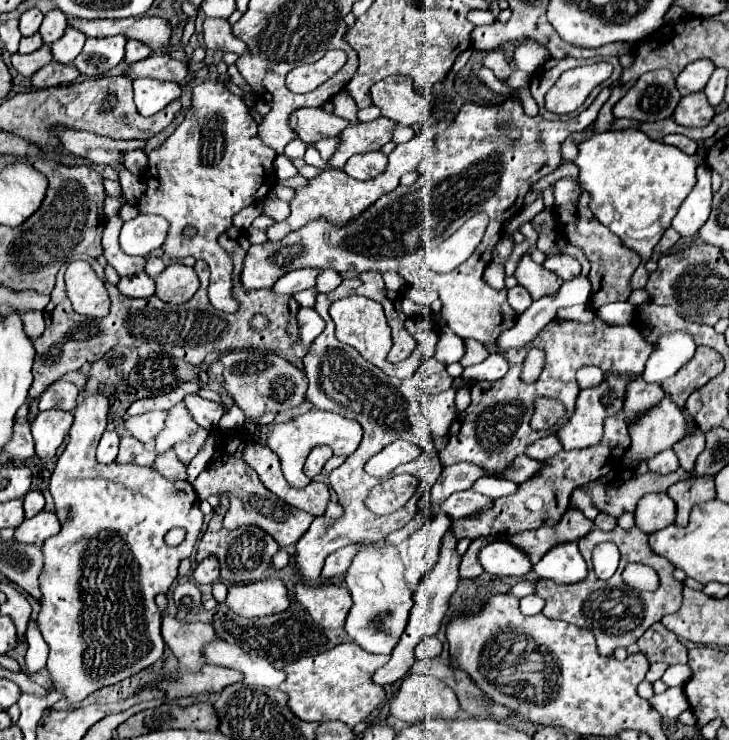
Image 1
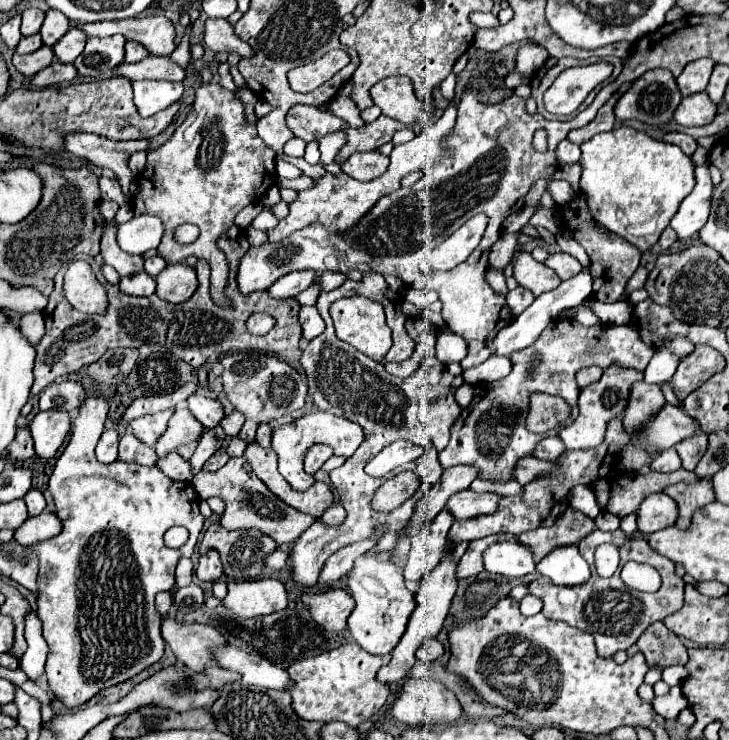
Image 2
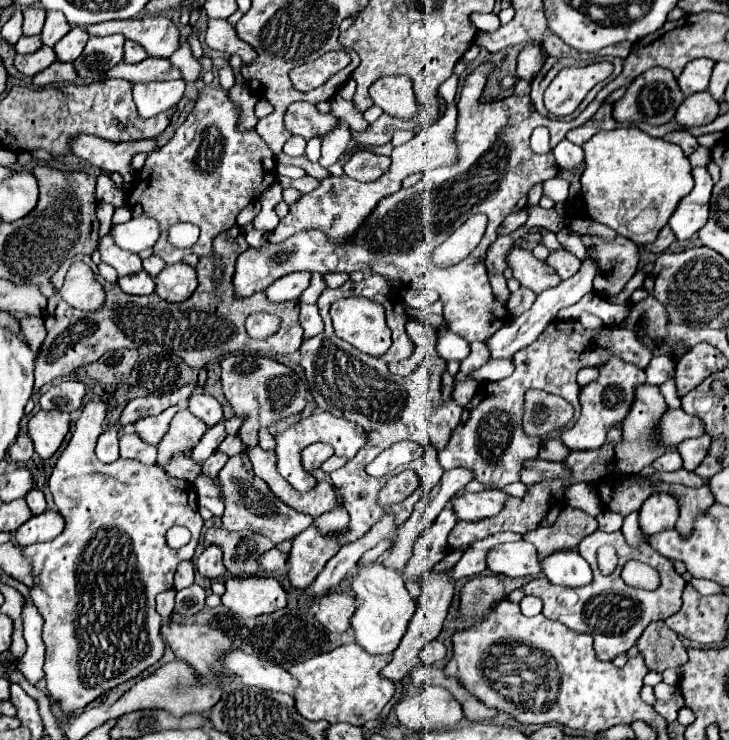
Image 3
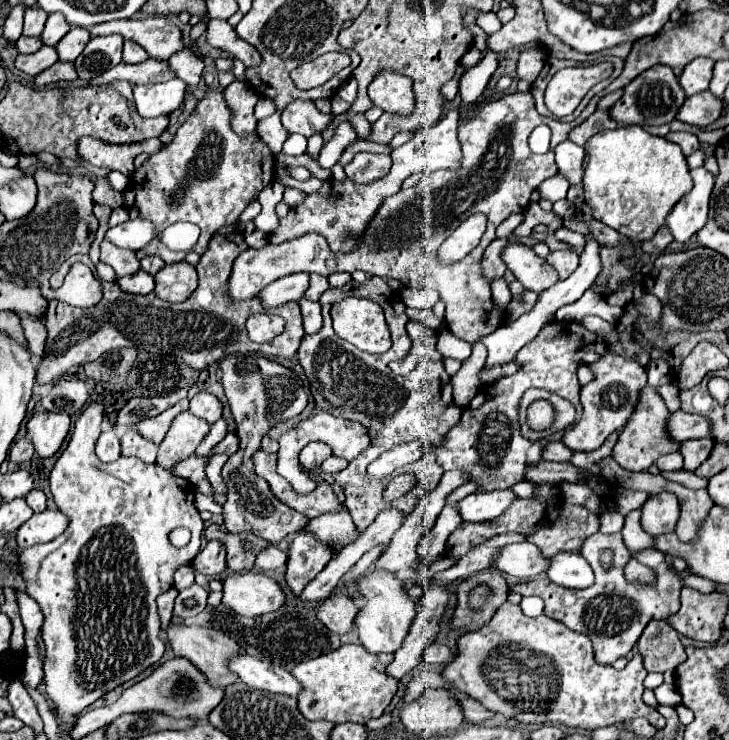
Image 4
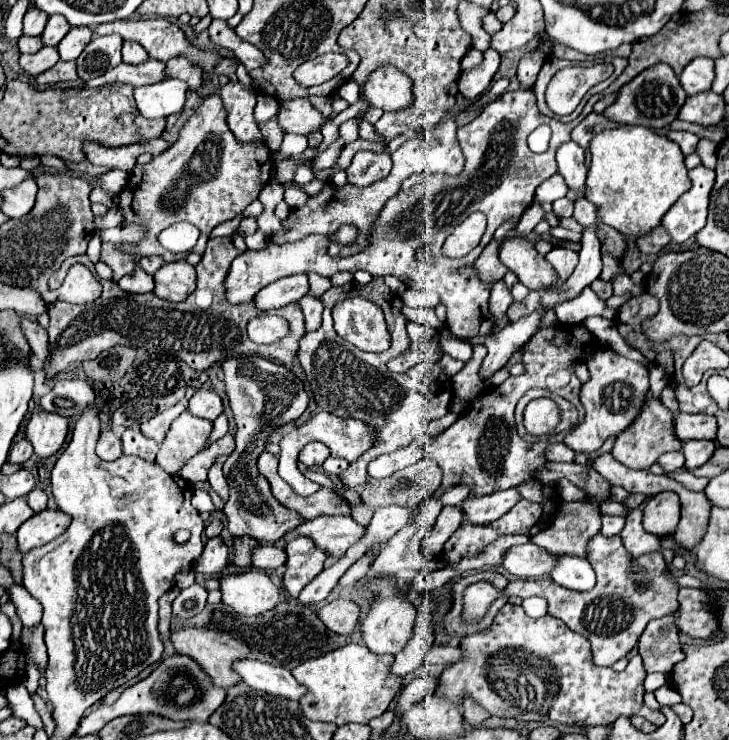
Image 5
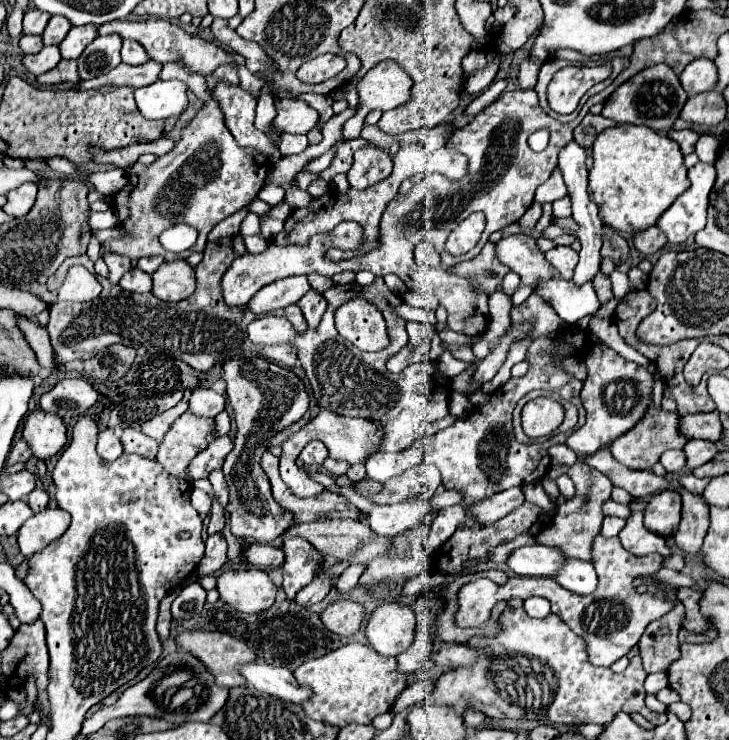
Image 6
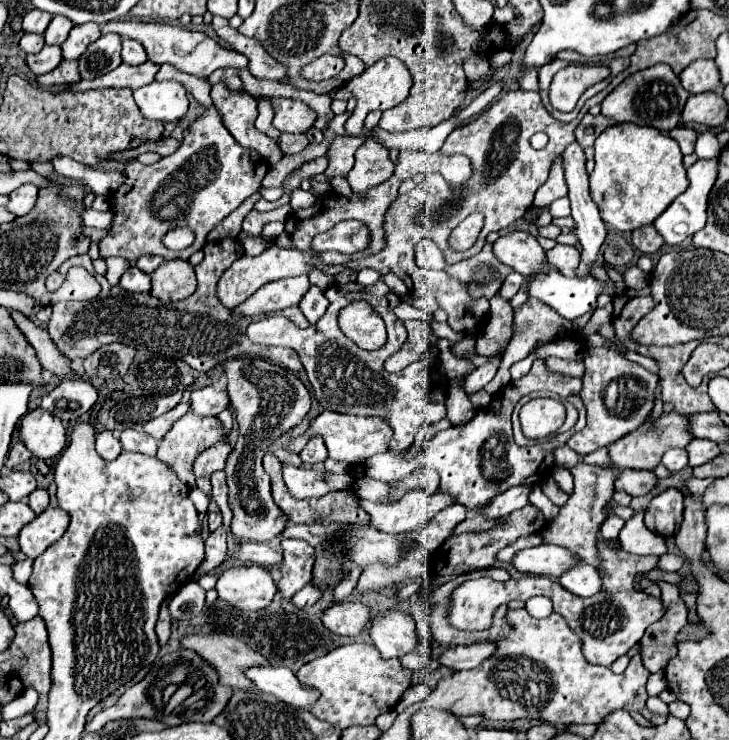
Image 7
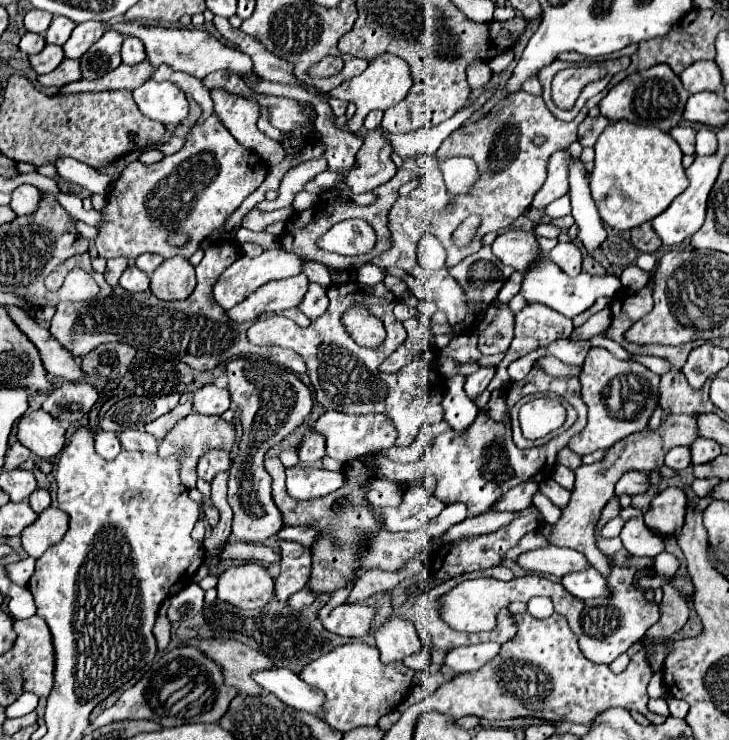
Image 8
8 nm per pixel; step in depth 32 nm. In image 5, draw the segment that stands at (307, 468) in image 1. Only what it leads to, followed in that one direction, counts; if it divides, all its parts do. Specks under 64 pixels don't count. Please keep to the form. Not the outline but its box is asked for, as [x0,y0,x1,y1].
[300,442,330,466]

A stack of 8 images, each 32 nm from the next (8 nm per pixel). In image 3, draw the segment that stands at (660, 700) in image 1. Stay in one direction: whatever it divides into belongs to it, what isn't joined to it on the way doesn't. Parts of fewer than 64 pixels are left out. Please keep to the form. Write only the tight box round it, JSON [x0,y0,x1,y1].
[654,692,684,724]

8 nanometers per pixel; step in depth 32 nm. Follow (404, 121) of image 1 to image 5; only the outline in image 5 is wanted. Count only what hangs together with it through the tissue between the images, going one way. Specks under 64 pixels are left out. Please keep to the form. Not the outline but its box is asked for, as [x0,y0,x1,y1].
[360,64,412,110]

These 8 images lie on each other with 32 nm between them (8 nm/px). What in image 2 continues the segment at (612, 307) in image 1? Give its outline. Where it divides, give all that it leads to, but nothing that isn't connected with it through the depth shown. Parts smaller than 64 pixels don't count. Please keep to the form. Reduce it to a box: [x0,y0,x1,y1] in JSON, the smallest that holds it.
[580,296,632,326]

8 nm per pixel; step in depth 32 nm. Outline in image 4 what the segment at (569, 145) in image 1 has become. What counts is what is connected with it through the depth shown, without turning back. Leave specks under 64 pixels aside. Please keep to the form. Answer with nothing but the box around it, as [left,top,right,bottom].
[556,140,586,186]

